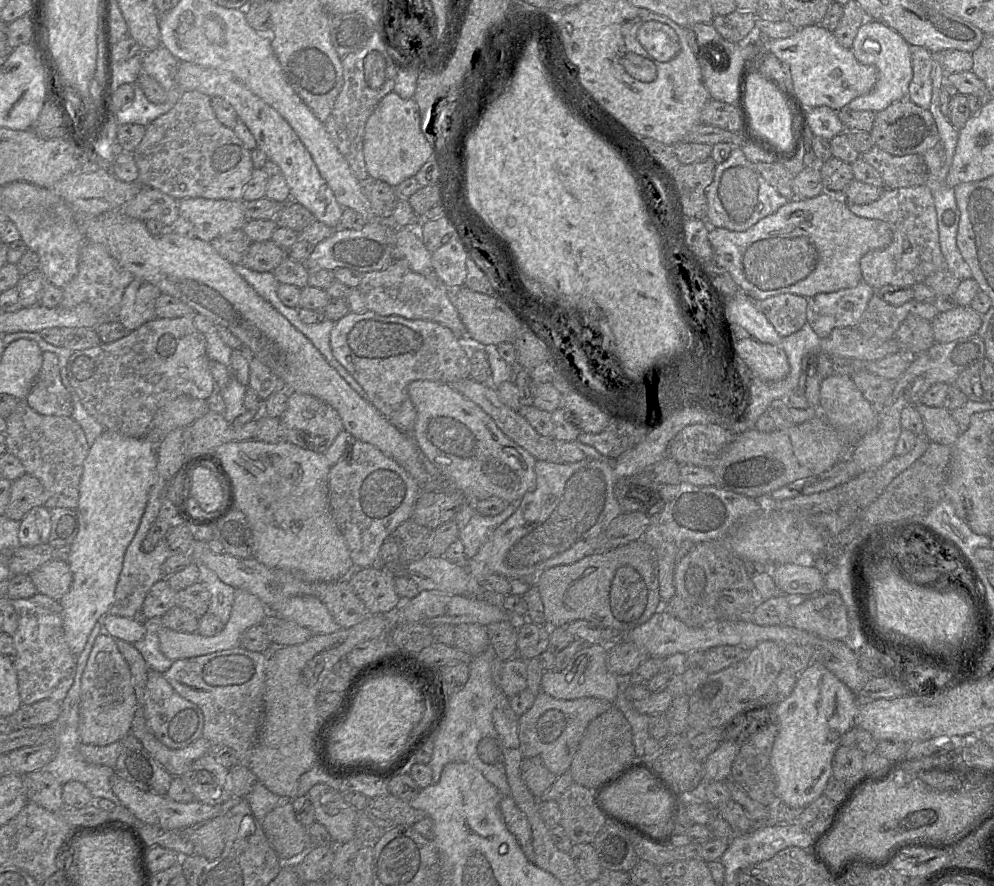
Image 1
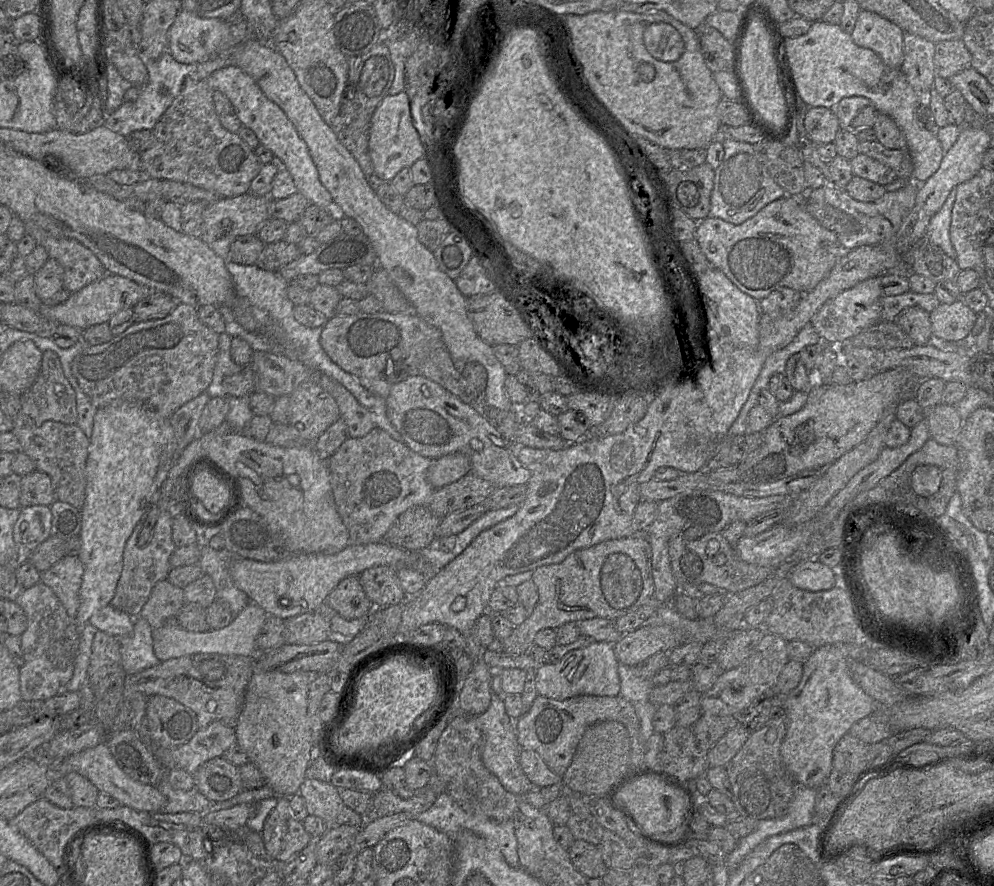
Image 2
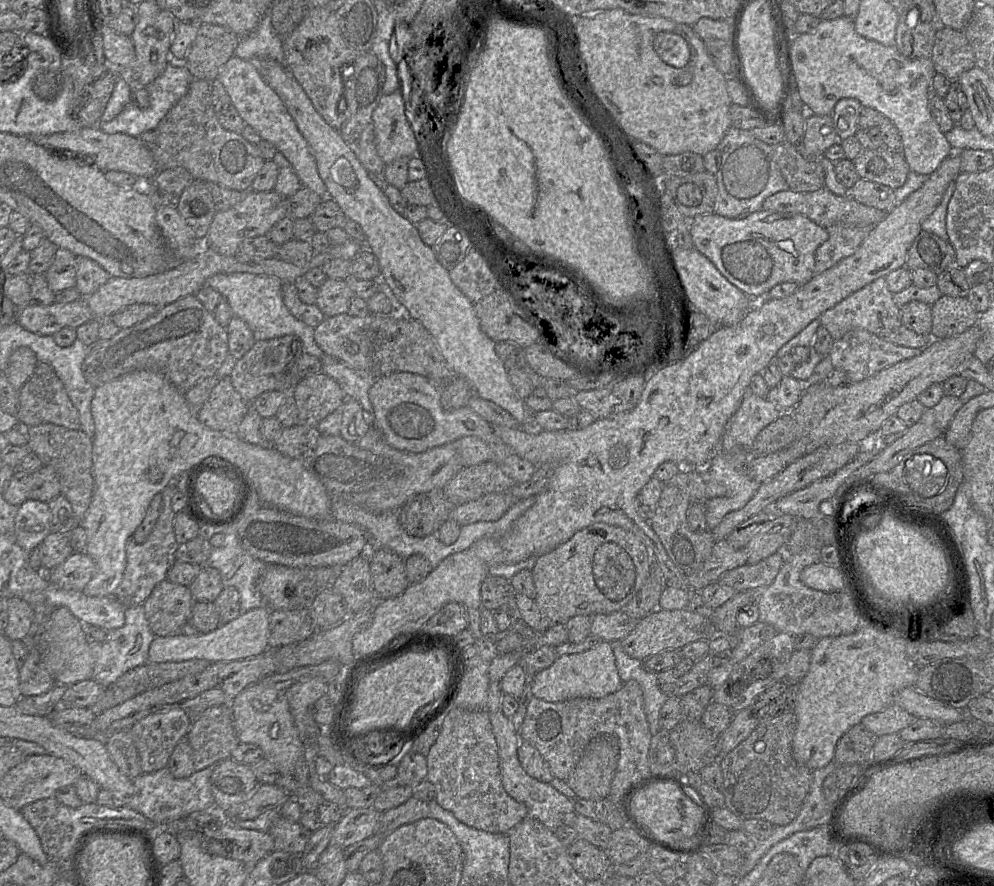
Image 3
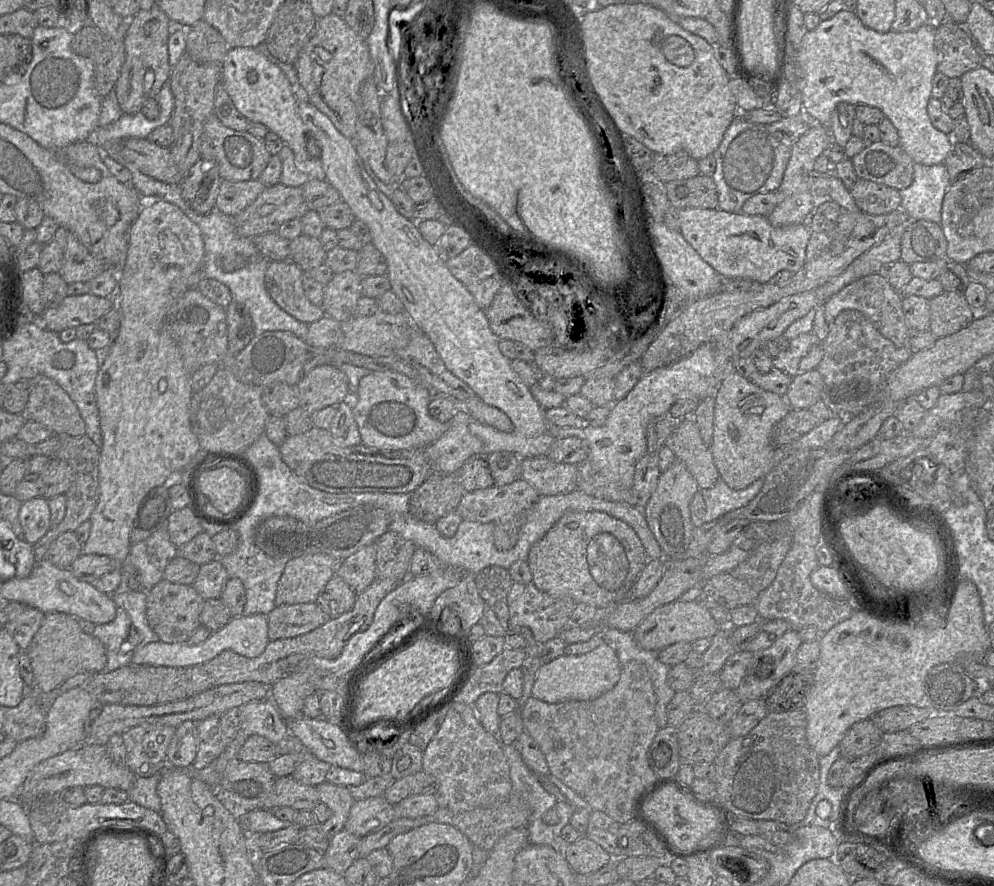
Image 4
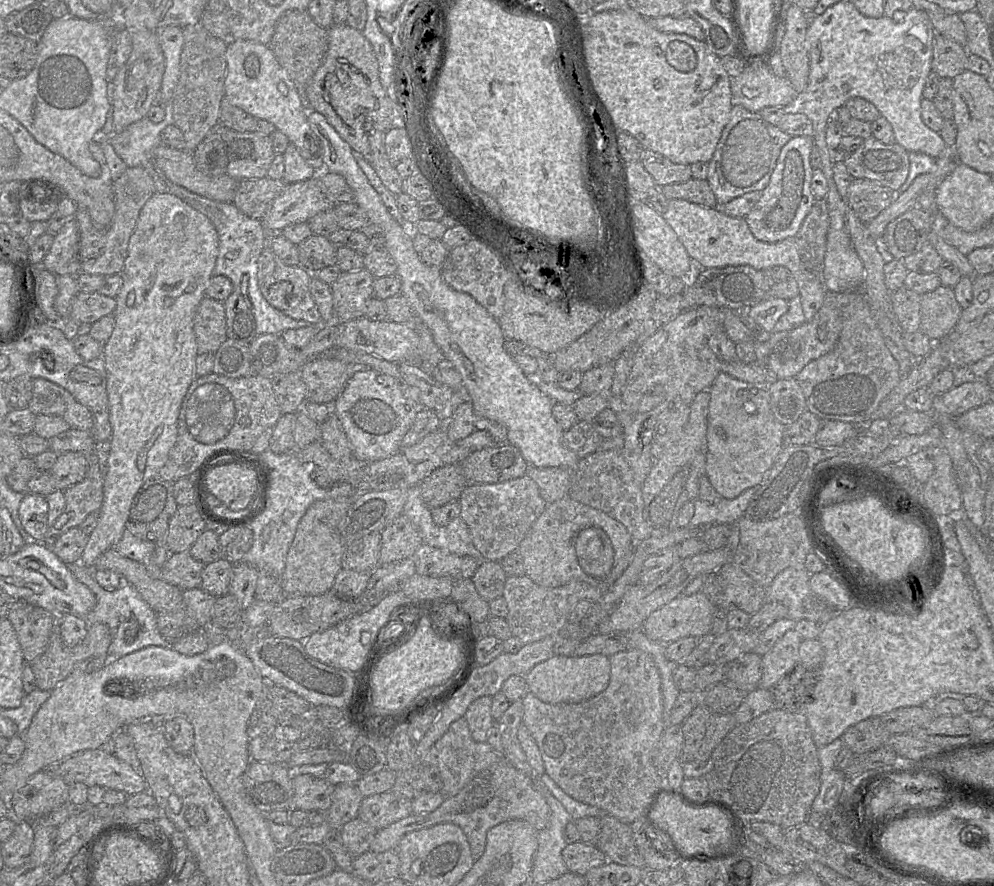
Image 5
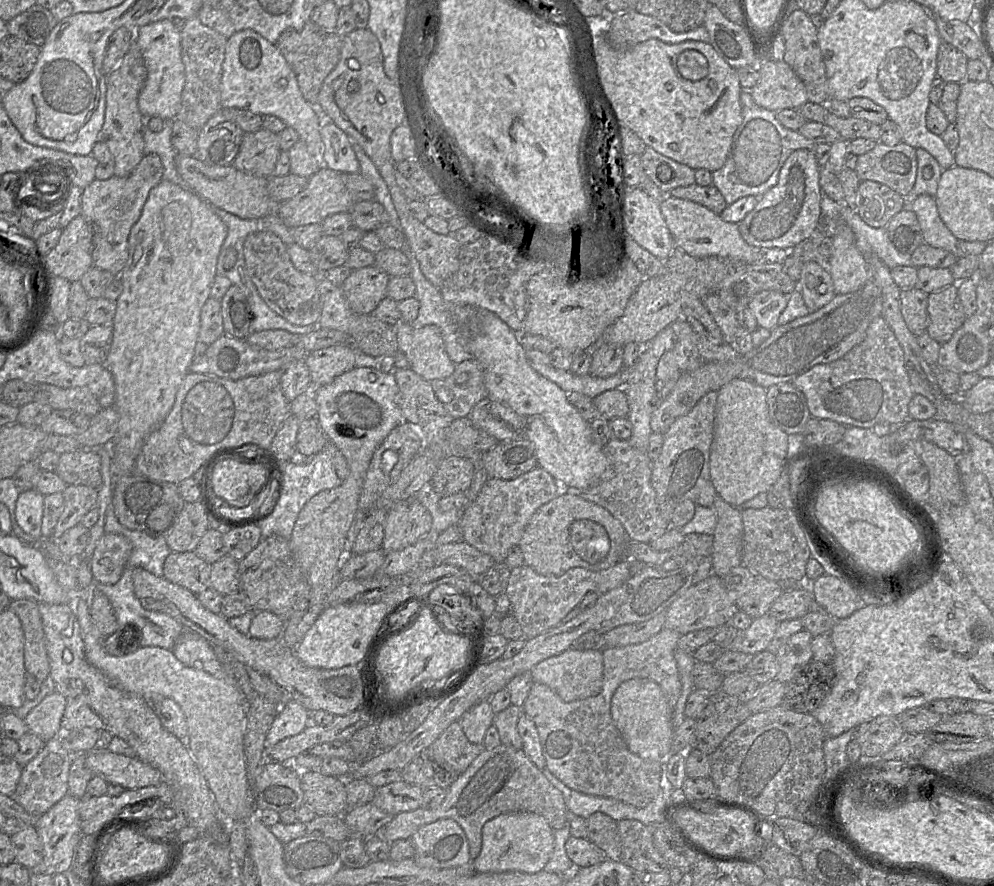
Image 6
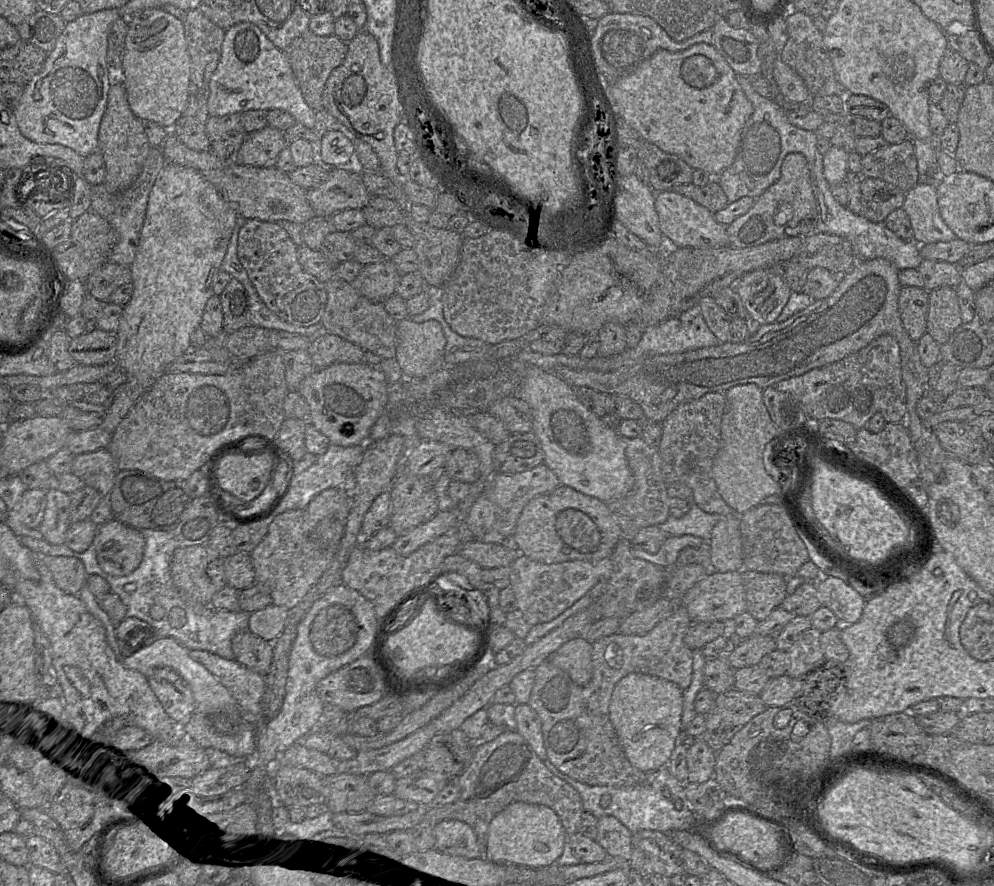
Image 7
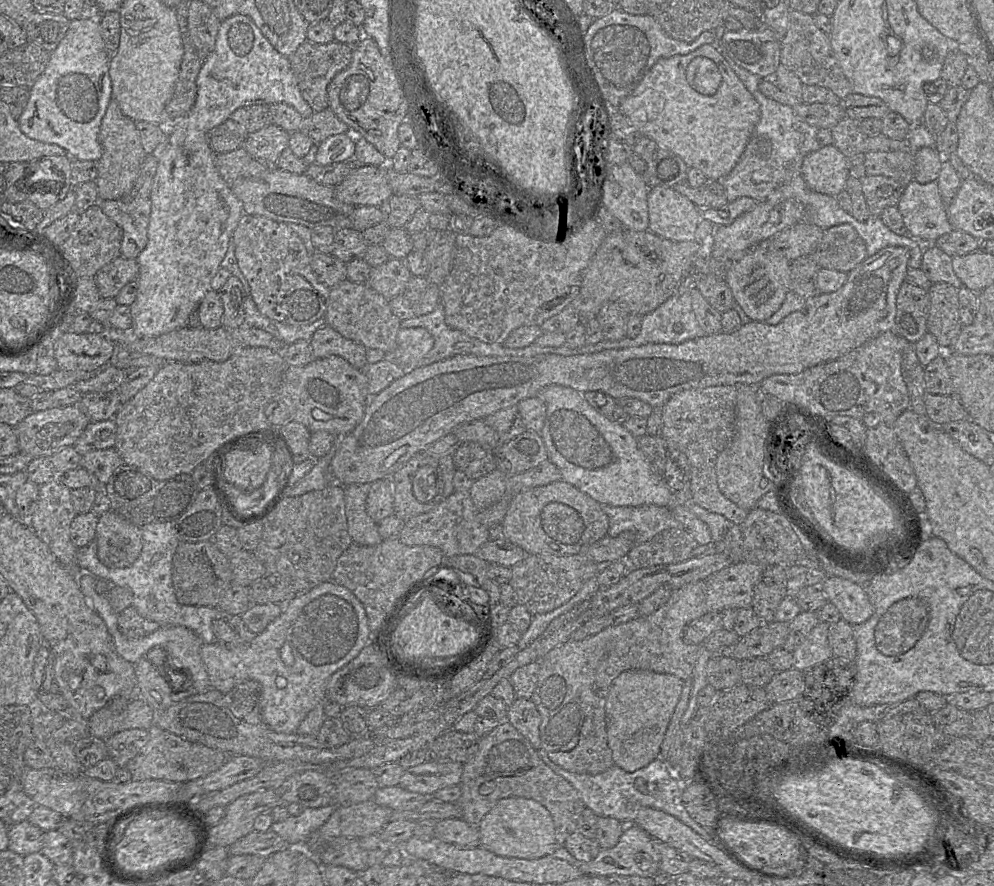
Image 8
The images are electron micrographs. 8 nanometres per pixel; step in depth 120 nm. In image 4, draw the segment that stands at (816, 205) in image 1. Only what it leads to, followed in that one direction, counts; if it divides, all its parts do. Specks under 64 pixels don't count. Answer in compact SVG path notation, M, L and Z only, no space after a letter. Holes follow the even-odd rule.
M686 208L678 210L682 236L701 258L726 281L769 283L781 270L793 274L805 263L810 228L806 223L774 227L766 216L726 212L720 209Z

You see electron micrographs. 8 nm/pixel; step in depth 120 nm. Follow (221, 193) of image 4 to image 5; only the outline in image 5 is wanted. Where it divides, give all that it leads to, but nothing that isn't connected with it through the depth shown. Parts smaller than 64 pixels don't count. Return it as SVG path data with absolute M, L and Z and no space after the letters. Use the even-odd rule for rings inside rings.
M268 177L241 180L233 204L248 217L261 220L287 185Z

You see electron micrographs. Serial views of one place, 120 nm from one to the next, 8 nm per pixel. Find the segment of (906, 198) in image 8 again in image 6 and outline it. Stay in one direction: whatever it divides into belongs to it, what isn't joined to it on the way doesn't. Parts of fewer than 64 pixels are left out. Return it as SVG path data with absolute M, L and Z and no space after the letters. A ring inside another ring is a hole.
M921 194L909 200L909 207L915 212L921 227L924 243L945 249L953 253L957 258L964 255L960 247L960 241L949 231L941 220L935 197Z

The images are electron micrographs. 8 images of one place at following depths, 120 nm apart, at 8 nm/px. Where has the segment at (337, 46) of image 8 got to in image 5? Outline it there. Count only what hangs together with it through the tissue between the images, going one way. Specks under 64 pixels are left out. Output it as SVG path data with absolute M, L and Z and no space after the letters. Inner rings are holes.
M289 9L276 21L268 46L281 66L288 72L301 99L305 100L306 87L322 64L328 49L327 29L319 26L307 10Z

